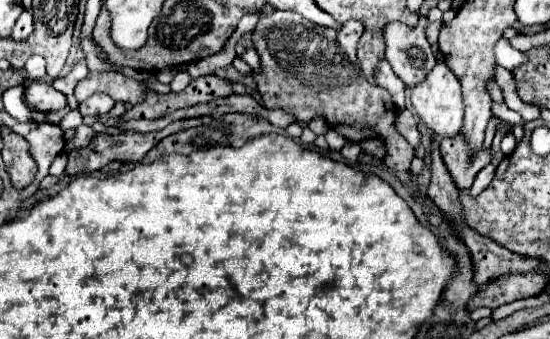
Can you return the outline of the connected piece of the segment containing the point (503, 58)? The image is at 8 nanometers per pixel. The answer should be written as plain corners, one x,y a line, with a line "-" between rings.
507,39
497,41
497,45
495,45
495,49
493,49
493,51
495,51
497,65
501,65
501,67
505,67
505,69
513,69
513,67
521,65
521,61
525,59
525,53
523,53
523,51
513,49
513,47
509,45
509,41
507,41

